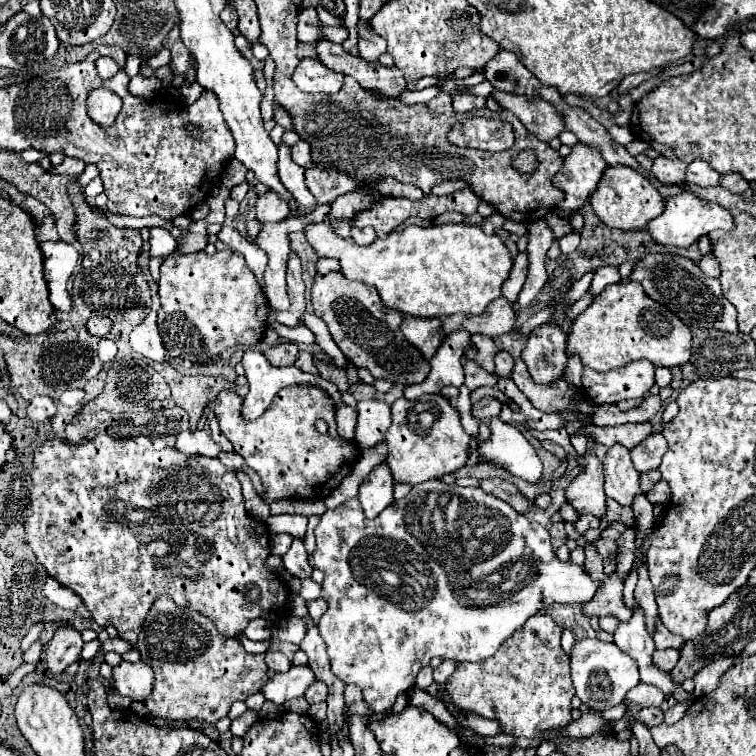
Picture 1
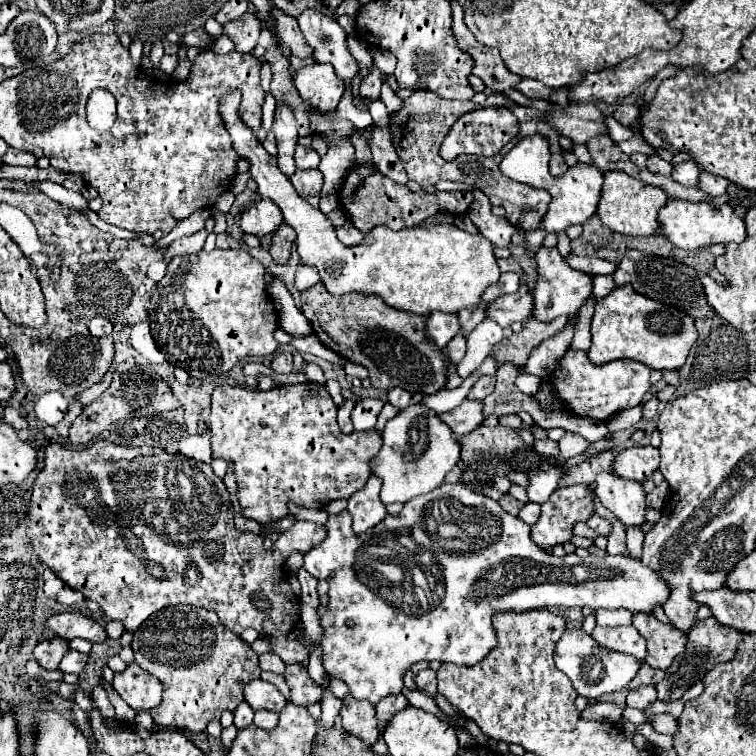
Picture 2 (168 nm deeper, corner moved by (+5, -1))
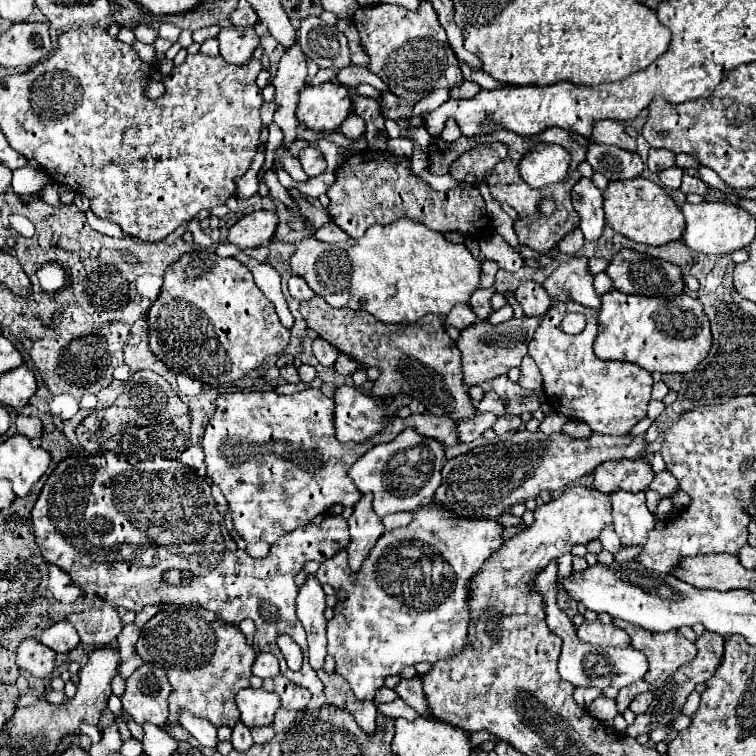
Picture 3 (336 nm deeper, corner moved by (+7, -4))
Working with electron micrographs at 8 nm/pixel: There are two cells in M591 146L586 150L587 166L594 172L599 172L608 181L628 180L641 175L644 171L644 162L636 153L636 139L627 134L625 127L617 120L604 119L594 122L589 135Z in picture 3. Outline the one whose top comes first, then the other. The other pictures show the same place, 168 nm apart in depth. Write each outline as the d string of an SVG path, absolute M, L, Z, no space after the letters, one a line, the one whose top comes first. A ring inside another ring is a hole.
M613 119L594 122L589 139L590 144L614 145L631 152L636 152L637 148L636 139L627 134L622 124Z
M591 144L586 150L587 166L599 172L608 181L628 180L641 175L644 162L636 152L623 150L614 145Z

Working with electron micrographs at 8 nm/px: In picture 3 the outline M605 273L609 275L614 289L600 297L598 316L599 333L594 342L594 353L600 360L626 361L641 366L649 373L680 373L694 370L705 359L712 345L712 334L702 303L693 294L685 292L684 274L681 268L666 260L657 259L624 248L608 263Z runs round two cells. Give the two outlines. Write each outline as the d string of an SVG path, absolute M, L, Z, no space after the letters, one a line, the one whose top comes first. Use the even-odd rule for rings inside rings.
M627 248L615 254L605 273L611 278L614 289L624 294L672 298L685 292L684 274L679 266Z
M612 289L600 297L599 333L594 353L600 360L626 361L649 373L680 373L694 370L712 345L712 334L702 303L693 294L650 297L624 294Z

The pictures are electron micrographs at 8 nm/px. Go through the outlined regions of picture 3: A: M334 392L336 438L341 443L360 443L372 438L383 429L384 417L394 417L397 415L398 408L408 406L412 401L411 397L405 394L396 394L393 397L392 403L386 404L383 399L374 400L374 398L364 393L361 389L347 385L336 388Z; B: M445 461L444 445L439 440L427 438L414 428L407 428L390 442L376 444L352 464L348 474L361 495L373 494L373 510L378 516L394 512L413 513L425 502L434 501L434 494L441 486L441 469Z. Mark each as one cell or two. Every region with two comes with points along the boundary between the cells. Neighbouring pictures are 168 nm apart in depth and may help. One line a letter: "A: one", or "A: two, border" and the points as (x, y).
A: one
B: one

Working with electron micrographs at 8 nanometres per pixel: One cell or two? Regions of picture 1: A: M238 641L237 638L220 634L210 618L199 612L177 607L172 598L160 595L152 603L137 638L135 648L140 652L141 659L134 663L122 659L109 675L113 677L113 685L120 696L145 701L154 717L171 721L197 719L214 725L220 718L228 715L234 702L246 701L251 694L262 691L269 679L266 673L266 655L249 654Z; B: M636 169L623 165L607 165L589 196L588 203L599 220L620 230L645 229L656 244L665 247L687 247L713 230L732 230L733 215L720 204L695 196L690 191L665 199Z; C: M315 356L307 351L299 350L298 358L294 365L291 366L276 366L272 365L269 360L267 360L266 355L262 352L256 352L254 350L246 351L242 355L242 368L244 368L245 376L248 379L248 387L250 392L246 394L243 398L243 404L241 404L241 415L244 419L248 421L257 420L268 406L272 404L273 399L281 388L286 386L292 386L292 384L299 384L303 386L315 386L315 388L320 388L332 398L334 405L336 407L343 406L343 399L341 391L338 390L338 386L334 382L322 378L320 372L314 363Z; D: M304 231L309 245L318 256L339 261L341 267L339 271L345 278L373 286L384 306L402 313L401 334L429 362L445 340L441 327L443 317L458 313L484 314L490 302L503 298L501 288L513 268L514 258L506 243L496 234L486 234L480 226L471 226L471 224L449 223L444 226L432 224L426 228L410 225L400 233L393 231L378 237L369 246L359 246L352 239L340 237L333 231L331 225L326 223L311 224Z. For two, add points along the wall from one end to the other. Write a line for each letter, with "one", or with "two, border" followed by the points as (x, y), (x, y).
A: two, border (141, 660), (153, 672), (153, 682), (145, 700)
B: two, border (665, 199), (663, 210), (652, 218), (645, 228)
C: two, border (293, 365), (303, 371), (316, 373), (319, 376)
D: two, border (403, 315), (439, 317), (441, 319)

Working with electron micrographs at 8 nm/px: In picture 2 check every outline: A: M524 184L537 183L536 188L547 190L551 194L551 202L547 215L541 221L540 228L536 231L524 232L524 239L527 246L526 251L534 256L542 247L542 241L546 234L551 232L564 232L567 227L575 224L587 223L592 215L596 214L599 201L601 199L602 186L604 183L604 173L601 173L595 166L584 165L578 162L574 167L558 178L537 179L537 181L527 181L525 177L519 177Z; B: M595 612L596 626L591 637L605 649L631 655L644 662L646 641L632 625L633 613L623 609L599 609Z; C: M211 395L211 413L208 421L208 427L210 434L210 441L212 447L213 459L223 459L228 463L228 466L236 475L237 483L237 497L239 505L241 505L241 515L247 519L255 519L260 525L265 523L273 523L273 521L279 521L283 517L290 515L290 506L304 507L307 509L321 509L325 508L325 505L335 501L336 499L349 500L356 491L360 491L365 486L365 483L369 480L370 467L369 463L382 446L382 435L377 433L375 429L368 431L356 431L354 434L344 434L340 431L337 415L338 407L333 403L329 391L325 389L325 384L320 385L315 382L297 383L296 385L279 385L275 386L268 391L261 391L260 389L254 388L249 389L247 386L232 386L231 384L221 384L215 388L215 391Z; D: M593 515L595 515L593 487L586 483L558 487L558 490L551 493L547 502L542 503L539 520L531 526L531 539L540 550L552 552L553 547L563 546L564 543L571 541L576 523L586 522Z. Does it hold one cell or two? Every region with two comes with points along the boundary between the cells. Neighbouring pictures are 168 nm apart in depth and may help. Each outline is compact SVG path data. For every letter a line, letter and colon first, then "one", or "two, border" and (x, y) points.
A: one
B: two, border (596, 625), (614, 626), (631, 625)
C: one
D: one

